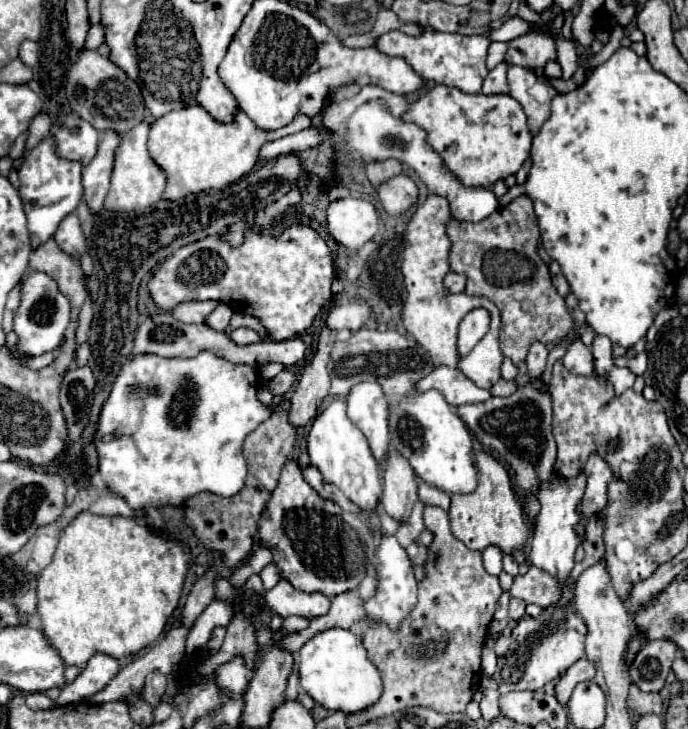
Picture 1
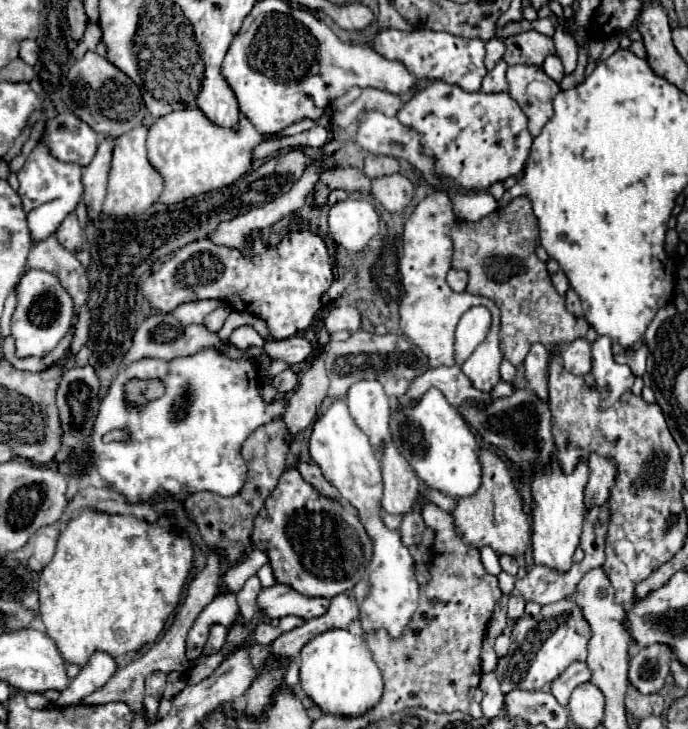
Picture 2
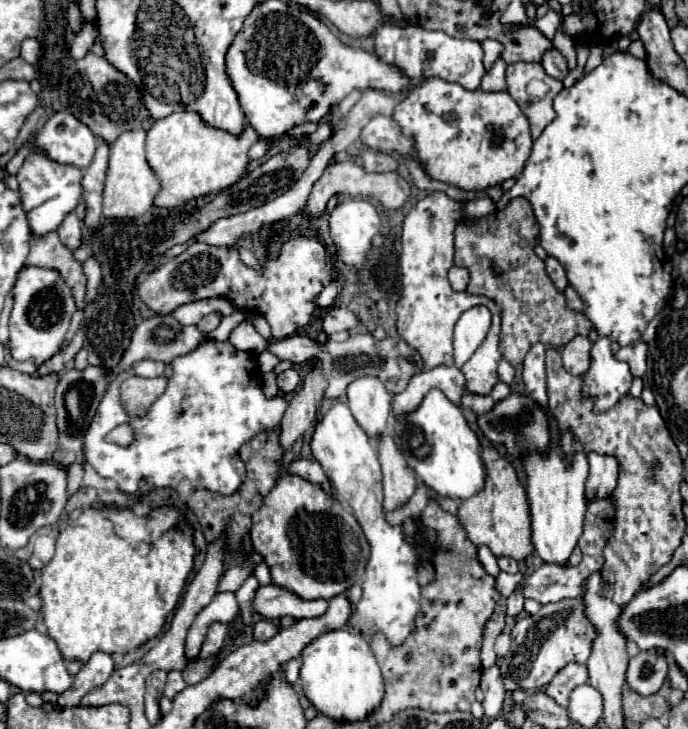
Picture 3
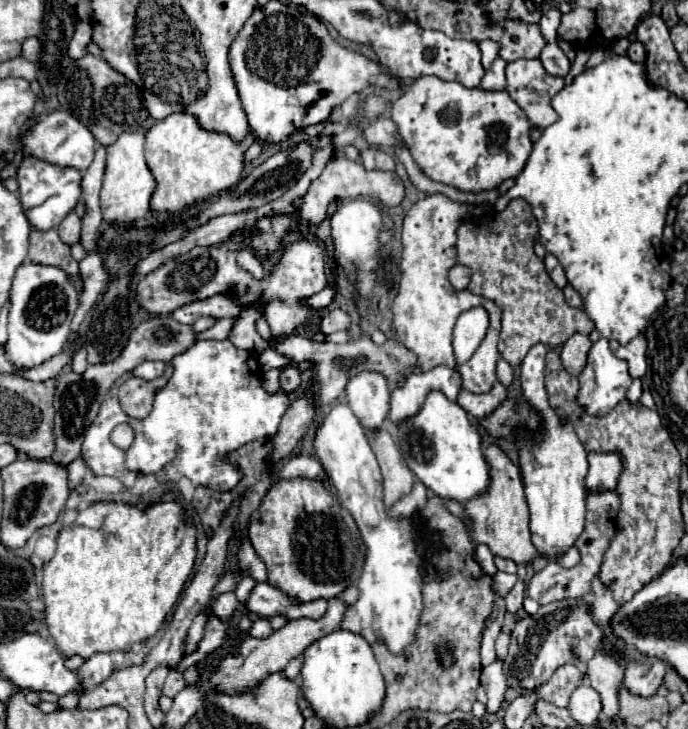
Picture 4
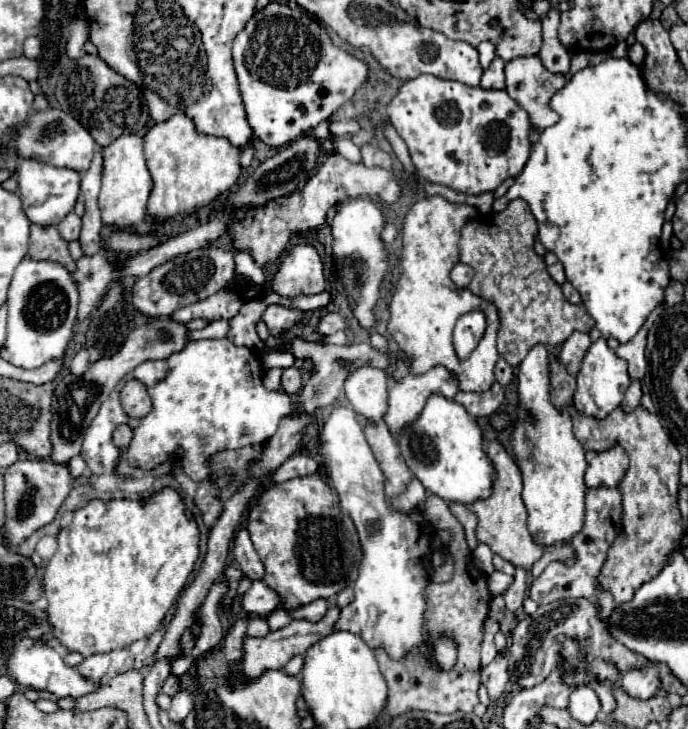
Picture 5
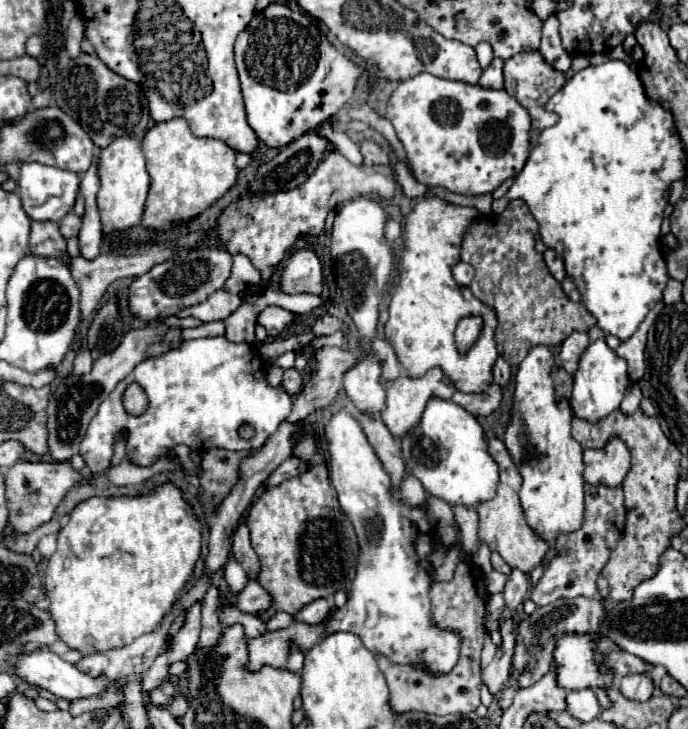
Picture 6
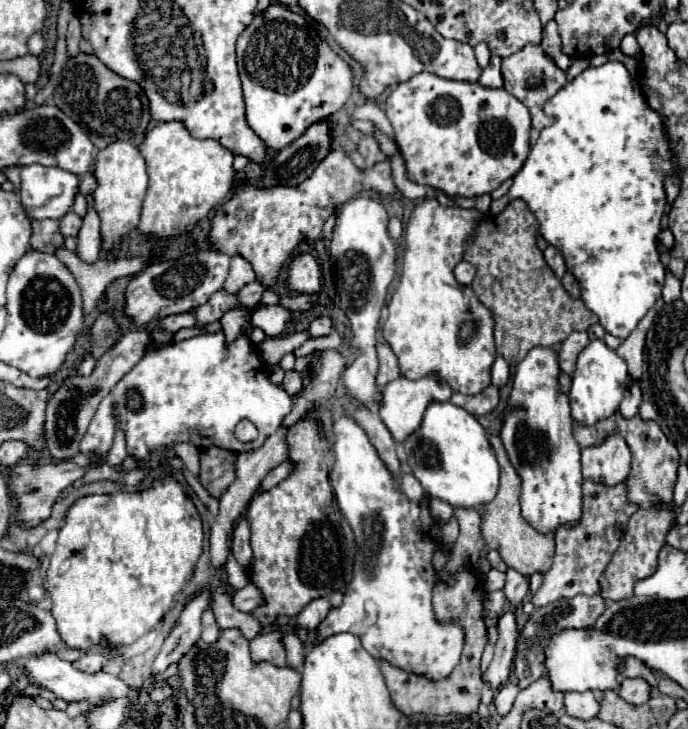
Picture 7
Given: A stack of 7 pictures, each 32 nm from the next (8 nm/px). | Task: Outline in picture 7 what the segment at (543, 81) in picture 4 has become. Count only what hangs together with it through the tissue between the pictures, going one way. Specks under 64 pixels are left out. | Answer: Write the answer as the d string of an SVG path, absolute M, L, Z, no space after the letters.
M540 44L536 46L524 46L524 50L518 50L516 54L510 54L508 58L502 58L502 76L504 76L504 88L516 96L532 116L532 132L530 132L530 144L536 144L536 138L544 126L548 126L548 118L542 112L542 106L548 98L552 98L558 90L566 86L566 72L556 66L556 62L544 52Z

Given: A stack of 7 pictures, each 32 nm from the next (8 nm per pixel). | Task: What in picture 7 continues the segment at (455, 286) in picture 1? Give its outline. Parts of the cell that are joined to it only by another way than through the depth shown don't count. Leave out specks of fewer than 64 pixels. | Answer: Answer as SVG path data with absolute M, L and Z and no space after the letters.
M460 262L456 268L454 268L454 276L456 276L456 280L460 282L460 284L464 284L464 286L468 286L472 280L474 280L474 276L476 276L476 268L470 264L470 262Z

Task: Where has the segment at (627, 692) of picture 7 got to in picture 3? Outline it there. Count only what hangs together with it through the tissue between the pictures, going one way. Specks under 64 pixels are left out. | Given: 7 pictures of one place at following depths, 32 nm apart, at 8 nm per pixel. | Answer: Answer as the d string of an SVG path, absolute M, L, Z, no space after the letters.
M640 652L638 656L630 658L628 662L626 684L630 690L642 696L656 694L666 680L666 670L668 670L668 662L664 654Z

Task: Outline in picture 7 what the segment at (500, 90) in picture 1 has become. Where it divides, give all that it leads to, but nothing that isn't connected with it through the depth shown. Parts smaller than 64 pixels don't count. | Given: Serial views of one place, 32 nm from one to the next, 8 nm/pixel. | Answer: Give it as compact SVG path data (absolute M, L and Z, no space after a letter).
M492 56L490 64L482 70L482 76L478 80L478 84L486 86L486 88L502 88L502 72L500 72L500 56Z

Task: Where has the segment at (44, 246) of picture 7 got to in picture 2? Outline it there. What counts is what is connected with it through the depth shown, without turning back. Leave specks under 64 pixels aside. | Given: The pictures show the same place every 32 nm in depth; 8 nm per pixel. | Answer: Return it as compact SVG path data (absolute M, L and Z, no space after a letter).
M56 234L48 236L44 242L32 242L28 268L38 268L56 274L62 286L70 292L74 300L74 310L80 310L86 304L88 300L86 270L70 250L64 250L64 246L60 246Z

